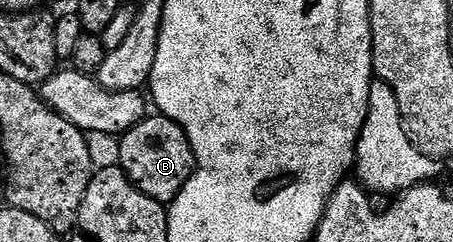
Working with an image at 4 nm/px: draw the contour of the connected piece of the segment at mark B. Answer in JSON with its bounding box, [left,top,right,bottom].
[118,115,195,207]

